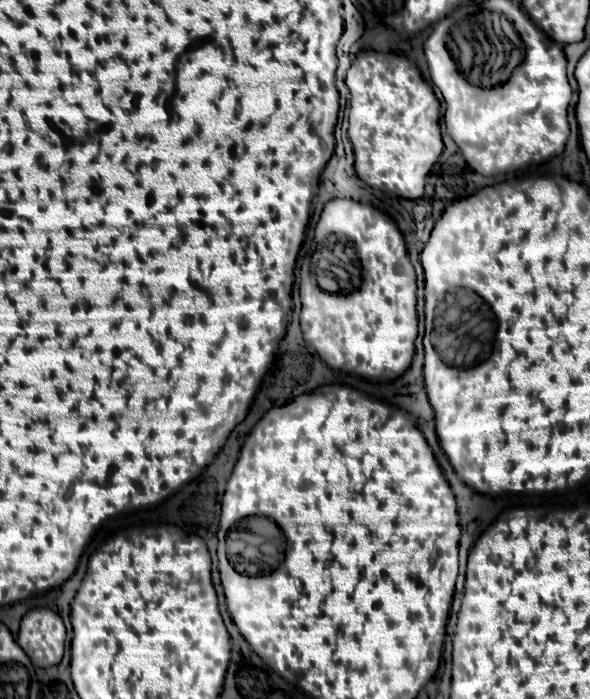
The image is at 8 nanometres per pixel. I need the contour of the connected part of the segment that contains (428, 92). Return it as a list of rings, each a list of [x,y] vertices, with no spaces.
[[[361,52],[353,66],[347,70],[345,84],[351,90],[349,108],[349,138],[355,150],[355,172],[357,176],[383,192],[417,200],[423,196],[425,178],[431,166],[439,160],[443,152],[441,128],[439,128],[439,100],[433,88],[423,80],[419,68],[399,54],[383,52]]]

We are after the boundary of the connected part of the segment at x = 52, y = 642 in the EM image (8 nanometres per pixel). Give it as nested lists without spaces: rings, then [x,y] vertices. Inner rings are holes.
[[[49,608],[27,612],[23,616],[17,642],[33,666],[49,668],[59,664],[65,652],[65,626],[61,616]]]

